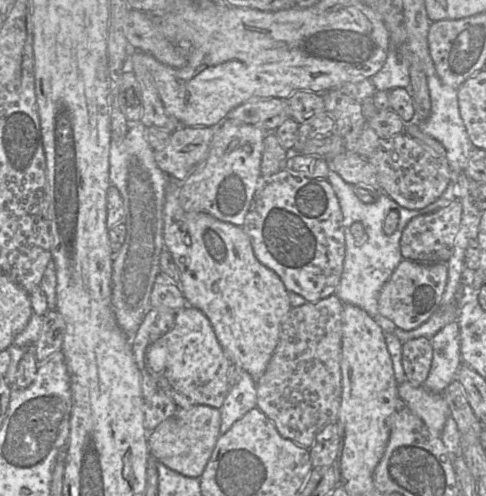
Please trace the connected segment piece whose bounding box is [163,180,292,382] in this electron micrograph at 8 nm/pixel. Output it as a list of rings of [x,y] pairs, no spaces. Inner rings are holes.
[[[170,180],[165,195],[163,240],[178,268],[179,285],[187,305],[205,314],[229,361],[248,372],[257,382],[269,364],[278,343],[281,324],[292,308],[284,284],[256,259],[242,227],[221,222],[206,213],[185,211],[179,201],[179,183],[174,180]]]

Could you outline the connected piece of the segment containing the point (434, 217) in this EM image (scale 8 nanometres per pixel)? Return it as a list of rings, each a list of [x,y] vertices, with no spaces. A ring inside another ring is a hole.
[[[455,198],[443,208],[411,219],[400,239],[403,259],[420,263],[447,263],[453,253],[454,240],[460,230],[461,218],[462,203],[460,198]]]

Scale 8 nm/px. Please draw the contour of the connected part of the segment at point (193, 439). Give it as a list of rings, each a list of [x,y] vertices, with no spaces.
[[[208,405],[178,408],[148,435],[150,458],[184,476],[200,478],[217,443],[221,426],[220,410]]]

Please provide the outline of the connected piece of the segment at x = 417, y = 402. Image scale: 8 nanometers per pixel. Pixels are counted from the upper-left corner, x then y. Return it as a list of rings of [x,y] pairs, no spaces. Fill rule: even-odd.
[[[409,381],[398,385],[399,398],[428,427],[433,436],[441,438],[450,410],[443,394],[435,394],[424,386],[414,386]]]

